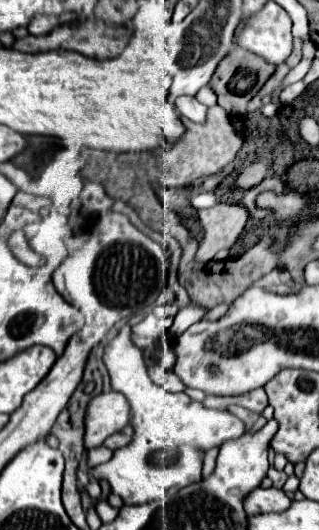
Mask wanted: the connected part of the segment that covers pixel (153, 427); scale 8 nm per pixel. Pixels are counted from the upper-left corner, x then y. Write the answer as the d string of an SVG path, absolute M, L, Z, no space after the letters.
M124 325L118 337L106 347L104 363L112 377L112 389L120 391L132 407L134 439L130 445L116 449L108 463L94 467L92 477L108 479L112 493L118 493L124 499L124 505L164 499L168 493L200 481L206 451L220 447L224 441L236 439L246 431L236 415L206 409L186 393L170 393L156 385L148 375L142 351L130 341L128 325Z

